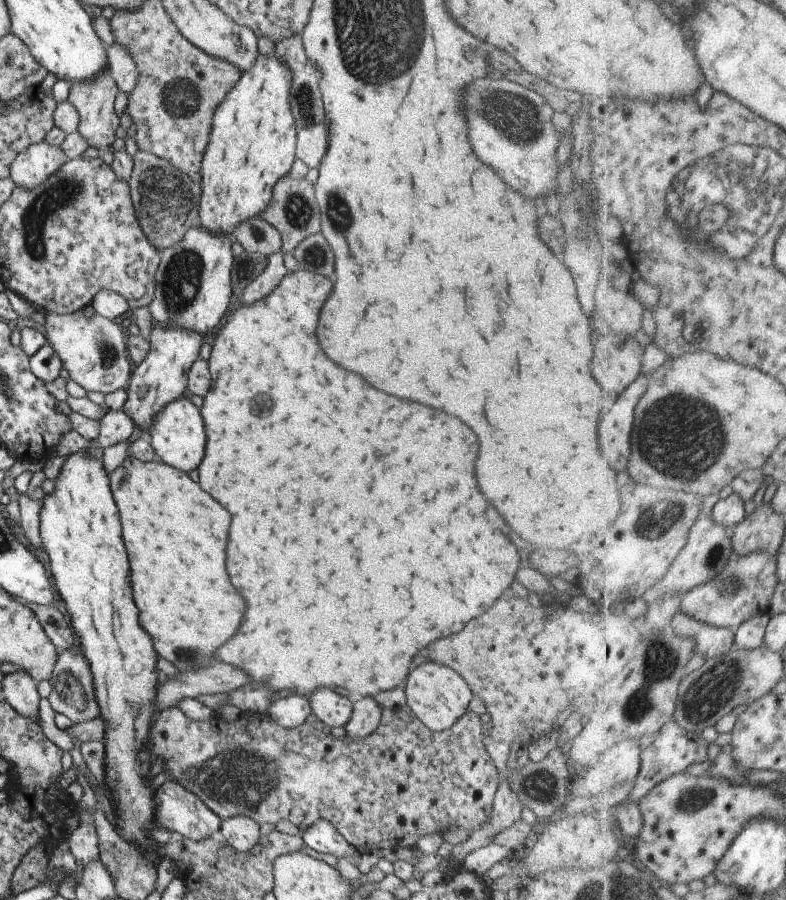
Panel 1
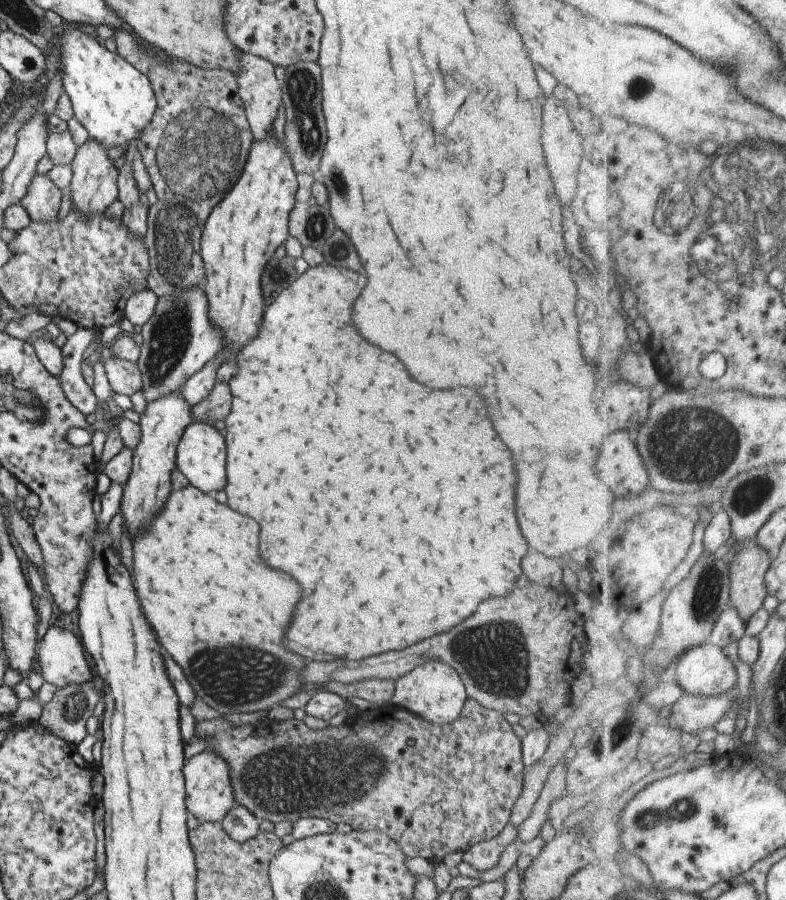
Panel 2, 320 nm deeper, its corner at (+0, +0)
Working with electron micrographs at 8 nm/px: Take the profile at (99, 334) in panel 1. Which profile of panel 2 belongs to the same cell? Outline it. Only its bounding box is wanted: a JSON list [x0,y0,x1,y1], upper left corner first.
[103,354,142,397]

